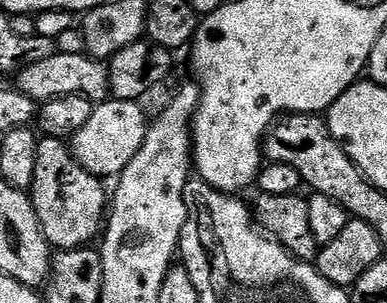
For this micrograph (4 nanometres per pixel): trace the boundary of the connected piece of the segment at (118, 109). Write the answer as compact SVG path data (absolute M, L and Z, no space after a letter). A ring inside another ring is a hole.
M110 97L108 102L96 103L91 112L91 120L81 129L71 140L71 149L73 155L87 168L87 172L97 175L102 180L112 179L135 160L135 152L145 139L147 129L147 117L141 111L143 108L141 102L128 102ZM113 174L113 175L112 175Z

